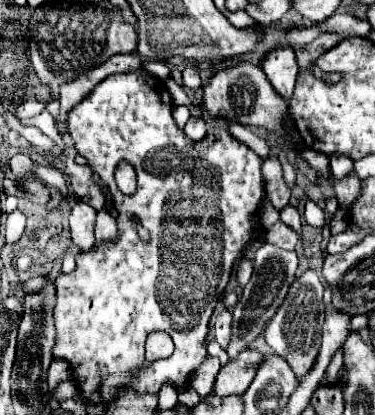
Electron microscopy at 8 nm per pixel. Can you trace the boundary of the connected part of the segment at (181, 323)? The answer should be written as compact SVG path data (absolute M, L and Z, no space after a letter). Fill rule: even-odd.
M144 68L136 70L136 72L128 72L128 74L112 74L108 76L106 80L102 80L90 94L84 102L80 102L78 106L74 106L68 114L68 132L74 140L74 146L76 146L76 152L80 156L86 158L86 166L96 172L100 176L100 180L104 180L110 188L110 196L116 204L116 210L118 210L118 234L116 238L112 240L106 240L106 242L96 242L92 250L88 252L80 252L78 258L76 258L76 268L68 274L60 274L58 280L56 280L56 308L54 308L54 320L56 320L56 344L54 344L54 358L60 358L64 362L68 362L70 366L70 372L72 372L72 378L74 382L82 384L84 376L96 376L100 374L102 376L102 384L108 384L112 390L120 392L124 388L132 388L136 394L144 396L144 394L158 394L160 388L164 384L172 384L174 388L184 388L188 386L188 380L192 376L192 372L208 358L208 352L206 352L206 336L208 336L208 322L210 322L210 316L214 314L214 308L220 300L220 294L224 294L228 282L230 282L230 274L232 274L232 266L236 262L238 256L244 256L244 252L248 250L248 246L254 242L254 240L262 240L266 230L264 226L260 224L260 218L256 216L256 212L260 210L262 206L262 200L266 196L266 188L264 188L264 176L262 176L262 164L264 160L252 152L244 142L236 140L228 130L218 130L218 132L208 132L202 140L194 142L190 140L184 130L180 130L172 118L172 98L170 98L170 92L166 90L166 86L162 86L162 82L152 76L150 72L146 72ZM120 160L128 160L134 168L136 168L136 174L138 174L138 188L136 188L136 194L134 196L124 196L116 182L114 182L114 168ZM130 214L138 214L140 218L140 224L146 226L146 230L150 232L150 238L148 240L142 240L136 232L132 232L132 222L130 222ZM150 332L166 332L170 334L172 342L174 342L174 352L172 356L168 358L162 358L162 360L154 360L150 364L146 364L146 356L144 356L144 342L146 342L146 336Z

